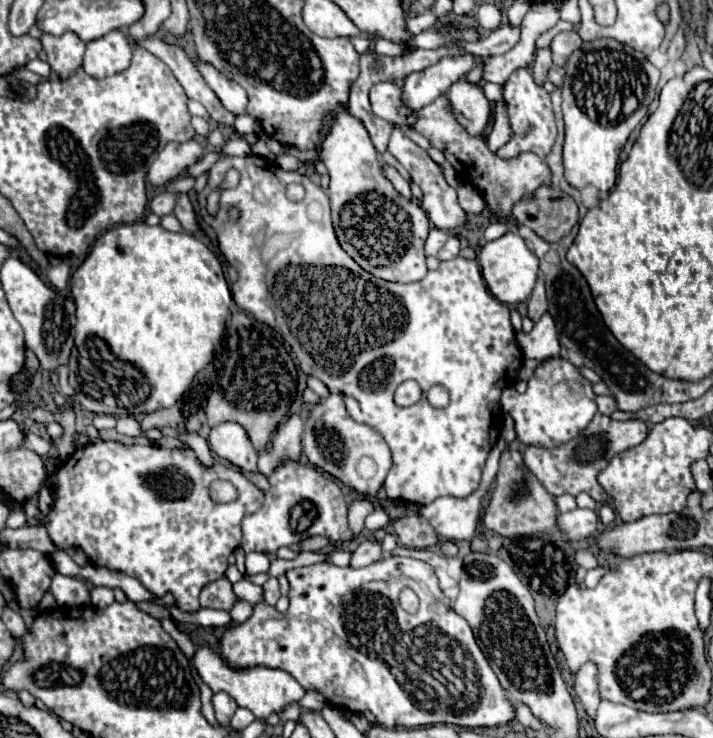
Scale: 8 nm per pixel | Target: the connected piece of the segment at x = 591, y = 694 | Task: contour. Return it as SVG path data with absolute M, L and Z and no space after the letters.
M592 662L584 664L576 678L574 678L574 692L578 700L582 702L586 714L590 718L596 716L596 708L600 704L600 694L598 694L598 684L596 684L596 666Z

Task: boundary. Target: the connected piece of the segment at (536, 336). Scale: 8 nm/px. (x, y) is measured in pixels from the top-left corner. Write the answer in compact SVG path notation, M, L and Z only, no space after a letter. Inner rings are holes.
M546 312L530 332L518 332L518 344L524 352L524 358L548 360L558 356L560 344L552 316Z

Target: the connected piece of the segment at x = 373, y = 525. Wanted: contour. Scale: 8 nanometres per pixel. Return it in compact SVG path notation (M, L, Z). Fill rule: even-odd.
M376 508L368 518L366 518L366 528L370 528L370 530L378 530L378 528L386 528L386 524L390 522L390 518L388 518L388 514L384 512L384 510L380 510L380 508Z

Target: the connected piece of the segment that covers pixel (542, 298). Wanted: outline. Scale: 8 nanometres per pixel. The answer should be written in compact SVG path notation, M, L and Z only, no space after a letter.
M538 278L536 286L534 286L534 292L528 300L528 316L536 322L544 312L548 310L548 298L546 298L546 286L544 286L544 280Z

